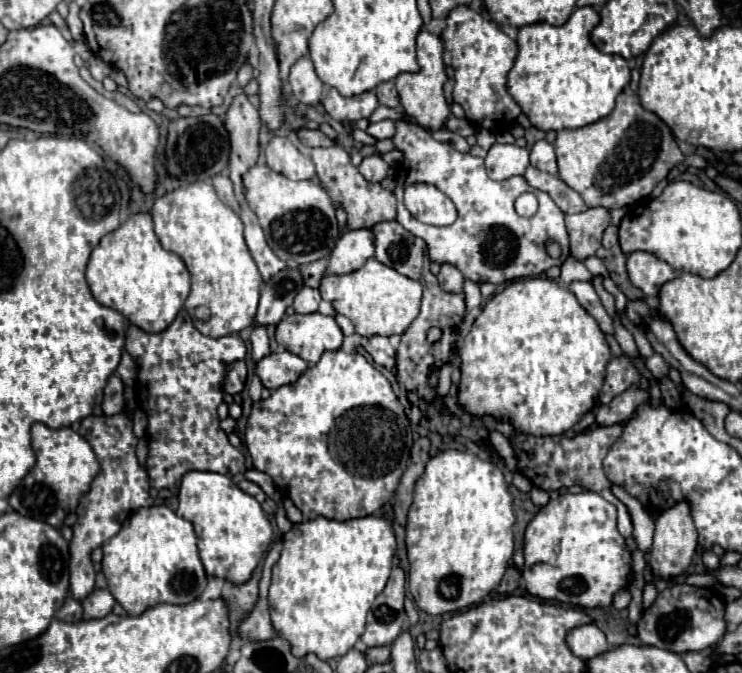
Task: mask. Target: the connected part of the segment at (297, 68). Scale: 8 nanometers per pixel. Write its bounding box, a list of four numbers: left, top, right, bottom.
[289,56,323,104]

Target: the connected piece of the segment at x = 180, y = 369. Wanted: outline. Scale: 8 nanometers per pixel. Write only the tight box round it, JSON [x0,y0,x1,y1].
[125,310,245,494]

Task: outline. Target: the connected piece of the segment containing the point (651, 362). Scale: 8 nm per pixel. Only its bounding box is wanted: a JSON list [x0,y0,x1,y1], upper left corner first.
[645,354,665,380]

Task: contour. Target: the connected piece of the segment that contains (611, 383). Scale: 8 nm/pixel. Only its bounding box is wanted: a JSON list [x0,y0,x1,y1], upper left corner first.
[599,356,641,406]

